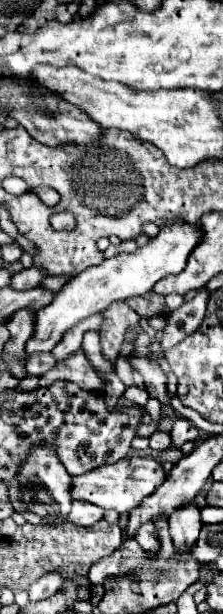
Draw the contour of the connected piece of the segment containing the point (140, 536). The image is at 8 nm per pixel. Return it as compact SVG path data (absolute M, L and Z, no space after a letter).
M147 523L147 525L143 525L143 527L135 533L135 539L137 539L137 543L139 543L145 551L157 553L159 547L161 547L161 539L159 539L159 533L157 533L157 531L159 531L159 529L157 529L153 523Z

